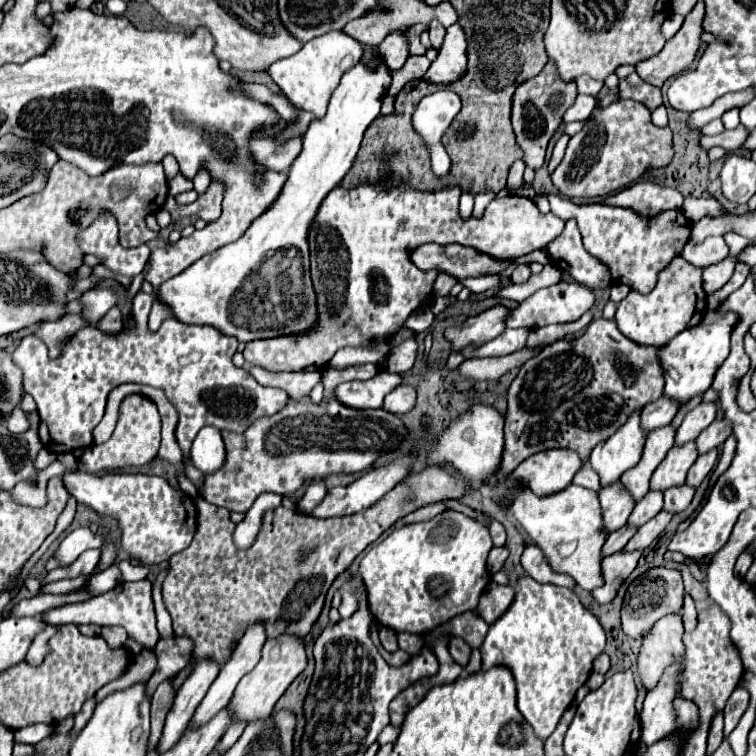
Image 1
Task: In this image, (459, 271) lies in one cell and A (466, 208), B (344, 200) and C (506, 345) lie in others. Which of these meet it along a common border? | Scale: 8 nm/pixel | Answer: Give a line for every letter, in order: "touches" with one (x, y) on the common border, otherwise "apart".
A: apart
B: touches (447, 245)
C: apart

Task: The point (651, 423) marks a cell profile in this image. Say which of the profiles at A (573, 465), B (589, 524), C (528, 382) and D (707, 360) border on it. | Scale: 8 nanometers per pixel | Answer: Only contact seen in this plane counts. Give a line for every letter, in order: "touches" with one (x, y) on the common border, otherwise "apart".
A: apart
B: apart
C: touches (652, 401)
D: touches (672, 398)

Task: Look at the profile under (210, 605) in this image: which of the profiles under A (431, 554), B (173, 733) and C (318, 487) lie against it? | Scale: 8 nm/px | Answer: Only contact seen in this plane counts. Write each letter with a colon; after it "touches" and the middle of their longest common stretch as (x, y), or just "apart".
A: touches (370, 544)
B: touches (210, 659)
C: touches (302, 512)

